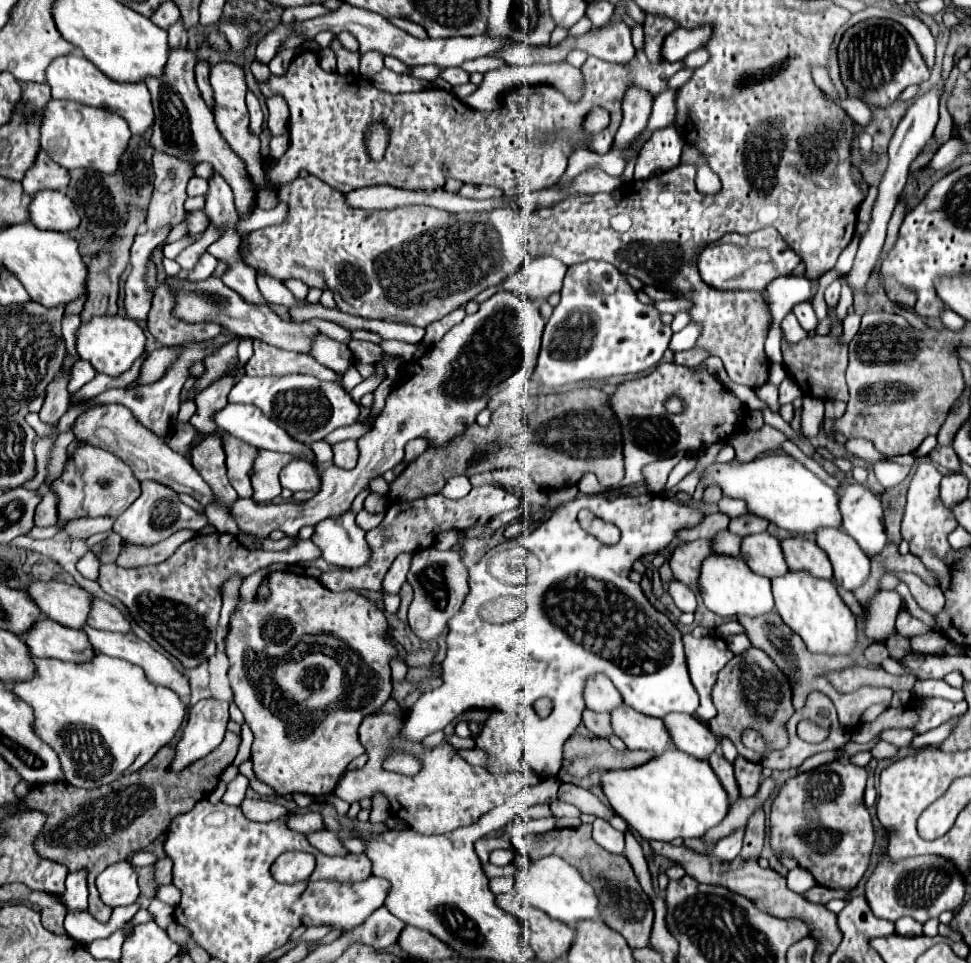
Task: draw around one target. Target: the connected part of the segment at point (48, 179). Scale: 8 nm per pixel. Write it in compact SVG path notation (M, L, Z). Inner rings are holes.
M40 149L34 167L22 179L22 187L28 195L36 195L36 191L44 191L44 189L66 191L68 189L68 179L70 179L68 171L64 167L60 167L58 163L54 163L46 155L46 151Z

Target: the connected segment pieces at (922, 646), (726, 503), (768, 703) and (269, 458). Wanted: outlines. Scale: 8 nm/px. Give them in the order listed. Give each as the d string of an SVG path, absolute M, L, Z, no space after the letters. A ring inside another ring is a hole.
M922 633L910 639L912 643L912 651L920 651L920 653L928 653L928 655L936 655L944 649L944 645L948 643L948 639L940 633Z
M722 497L718 501L718 509L724 511L728 517L740 517L740 515L748 515L748 507L742 499L732 499L732 497Z
M750 647L744 653L734 655L734 659L728 661L728 665L718 673L716 685L712 687L712 701L718 709L718 715L708 721L708 727L716 733L718 739L730 739L744 759L752 763L760 763L762 759L760 753L744 747L742 733L746 729L758 731L772 751L780 751L788 745L786 721L794 713L790 685L782 671L776 669L774 661L764 651Z
M260 451L256 465L252 469L252 487L254 495L252 499L256 503L270 503L274 497L280 495L282 485L278 481L278 475L286 463L302 459L300 455L292 453L278 453L278 451Z

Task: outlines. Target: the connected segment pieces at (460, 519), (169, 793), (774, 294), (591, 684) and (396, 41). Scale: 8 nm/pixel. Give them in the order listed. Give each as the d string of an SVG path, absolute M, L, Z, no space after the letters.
M494 485L472 487L472 491L462 499L446 499L444 495L436 493L436 495L416 499L416 501L392 503L386 511L384 521L376 529L366 533L368 545L372 547L370 563L360 569L340 569L340 571L332 571L332 573L322 573L320 581L324 587L328 587L332 591L348 591L348 589L380 591L382 579L398 553L402 553L402 551L414 553L414 551L428 549L428 547L432 547L432 539L442 531L448 531L448 529L466 531L478 523L488 523L492 517L500 515L502 511L510 511L520 505L522 505L520 497L504 491L502 487L494 487Z
M226 731L224 741L212 753L208 753L196 763L190 763L188 767L184 767L184 771L170 771L174 749L166 745L140 771L124 775L110 785L102 785L96 789L80 789L60 781L32 787L24 803L32 809L48 813L44 831L36 841L38 855L64 863L68 871L86 867L90 889L88 913L100 923L108 921L112 909L106 907L98 897L94 885L96 875L108 865L118 863L120 859L126 861L130 855L142 851L168 829L172 817L190 811L196 801L208 797L220 783L222 771L232 765L238 751L238 743L240 735Z
M782 277L774 279L772 285L766 287L768 301L774 315L774 325L780 325L782 317L800 301L805 301L812 295L813 281L806 277Z
M596 675L586 681L584 701L590 711L612 713L616 707L620 707L622 695L606 675Z
M342 3L342 7L338 11L334 11L330 15L324 15L324 17L316 17L316 19L308 19L308 21L294 21L294 23L278 23L272 31L268 31L256 43L255 59L262 61L262 63L268 63L274 57L274 53L278 51L278 47L290 35L314 39L314 35L318 31L332 31L336 35L340 31L350 31L358 39L359 53L368 53L368 51L376 49L382 55L392 55L392 57L400 59L408 67L426 65L426 63L432 63L432 65L438 65L438 67L456 67L456 65L462 65L464 61L470 61L470 59L476 59L476 57L482 57L482 55L492 55L496 51L502 51L508 45L514 45L514 43L508 43L506 39L502 39L502 41L492 39L490 35L478 35L478 37L472 37L472 39L460 39L460 37L456 37L456 39L416 39L416 37L408 35L406 31L398 29L396 25L392 25L388 19L384 19L380 15L374 15L372 11L364 11L364 9L352 7L348 3Z

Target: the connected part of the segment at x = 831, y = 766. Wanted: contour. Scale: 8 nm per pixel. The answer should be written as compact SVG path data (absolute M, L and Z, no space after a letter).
M846 759L832 761L820 765L808 773L802 773L790 781L786 781L774 803L770 813L770 845L774 851L788 851L798 859L798 865L808 869L816 883L828 889L854 889L858 881L870 867L870 855L874 849L874 827L870 813L864 805L864 787L868 773L864 767L858 767Z

